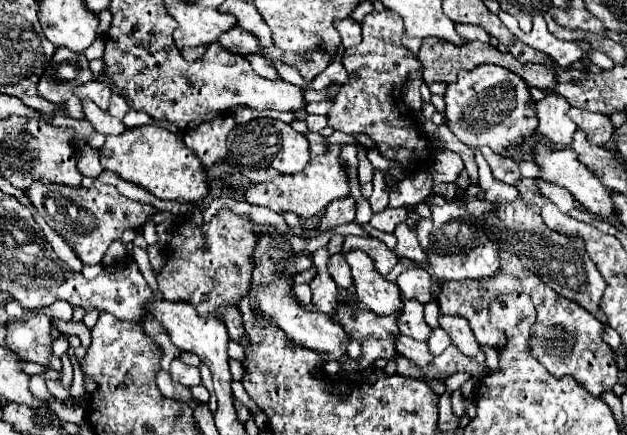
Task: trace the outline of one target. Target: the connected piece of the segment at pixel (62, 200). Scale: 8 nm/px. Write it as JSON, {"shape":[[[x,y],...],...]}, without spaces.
{"shape":[[[95,179],[93,187],[69,187],[37,181],[27,189],[27,197],[31,199],[39,215],[47,221],[47,225],[53,227],[69,247],[73,247],[73,251],[85,265],[101,263],[111,241],[119,239],[125,229],[143,225],[151,213],[157,213],[157,209],[153,209],[151,205],[131,201],[113,185],[105,185],[99,179]]]}

